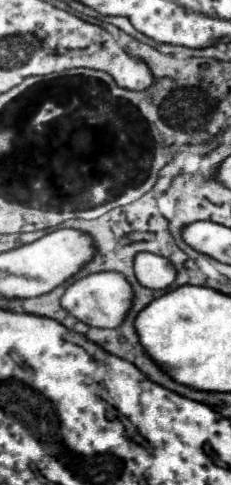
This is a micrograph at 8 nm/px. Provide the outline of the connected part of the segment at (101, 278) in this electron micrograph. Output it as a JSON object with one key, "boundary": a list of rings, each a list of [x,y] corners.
{"boundary":[[[92,273],[66,287],[60,305],[90,327],[118,327],[132,303],[132,287],[120,273]]]}

